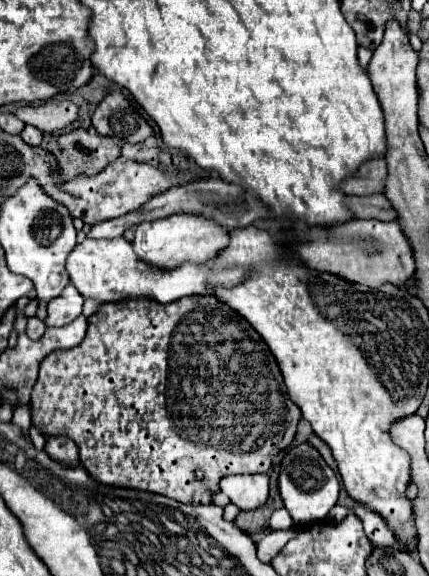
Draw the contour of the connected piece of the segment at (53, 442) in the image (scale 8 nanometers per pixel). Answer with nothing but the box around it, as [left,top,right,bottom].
[46,436,78,466]

